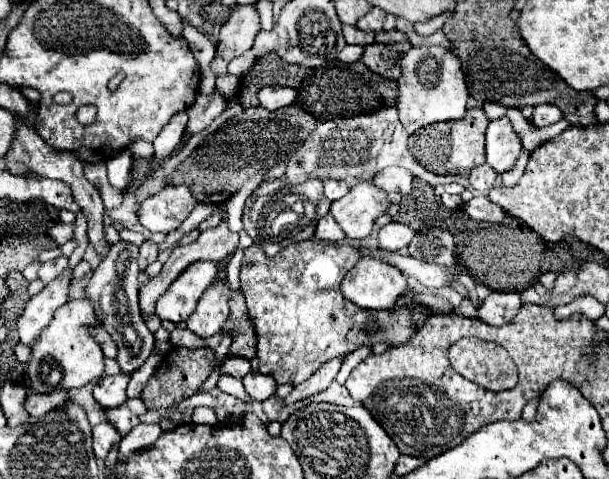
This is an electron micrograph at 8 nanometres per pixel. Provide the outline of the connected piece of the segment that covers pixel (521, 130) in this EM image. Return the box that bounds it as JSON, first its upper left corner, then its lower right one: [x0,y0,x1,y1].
[507,108,569,152]

